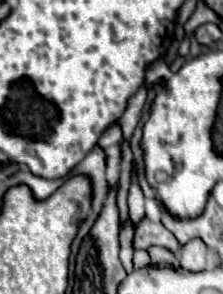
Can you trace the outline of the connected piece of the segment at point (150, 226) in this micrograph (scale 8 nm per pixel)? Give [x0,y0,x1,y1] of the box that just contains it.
[134,218,182,254]

